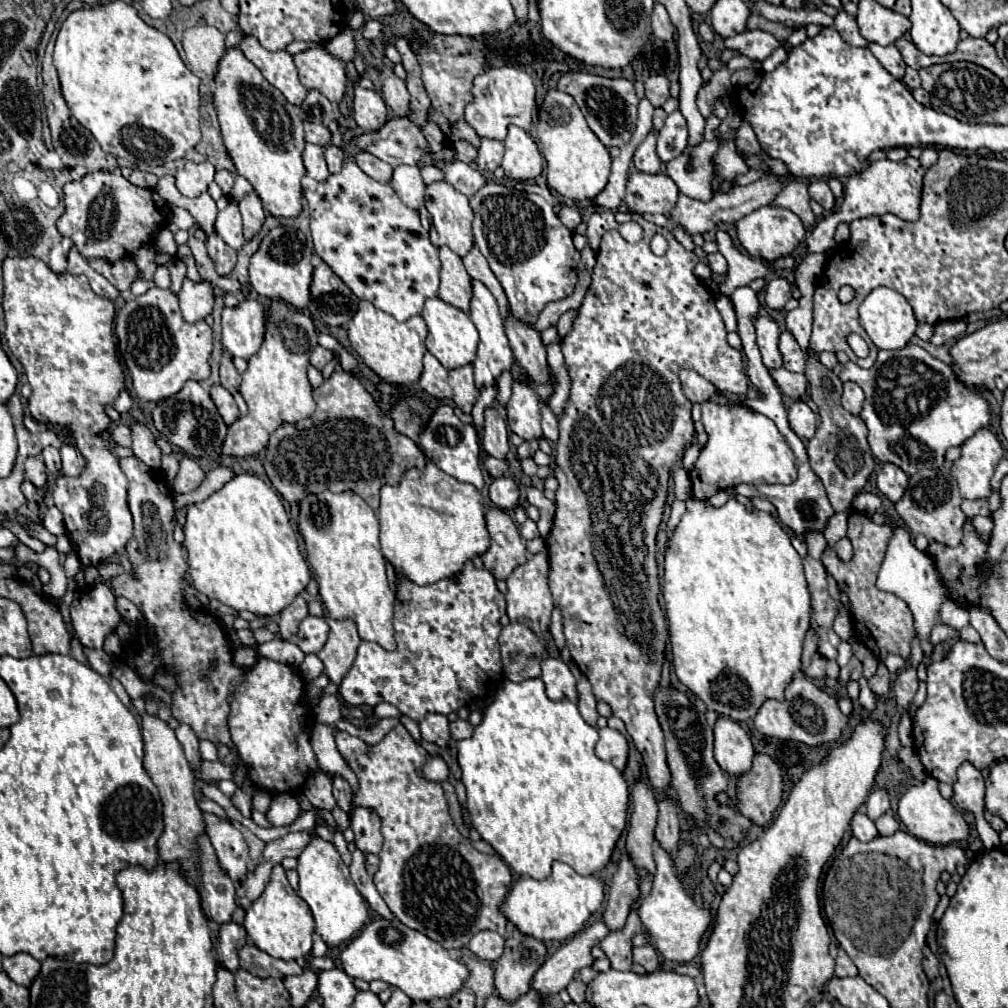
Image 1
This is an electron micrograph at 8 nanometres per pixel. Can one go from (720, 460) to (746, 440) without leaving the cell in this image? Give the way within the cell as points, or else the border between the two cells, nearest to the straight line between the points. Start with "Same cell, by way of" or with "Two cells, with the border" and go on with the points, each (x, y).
Same cell, by way of (731, 449)

